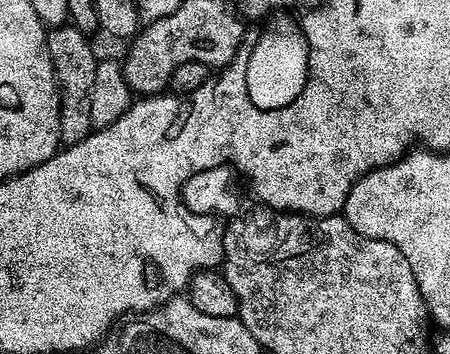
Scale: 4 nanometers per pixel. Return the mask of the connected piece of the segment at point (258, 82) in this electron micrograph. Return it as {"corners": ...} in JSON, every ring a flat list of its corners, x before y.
{"corners":[[286,19,276,20,253,42,249,64,246,67,246,89,250,101,263,111,284,108,302,93,309,73,308,43,303,32]]}

